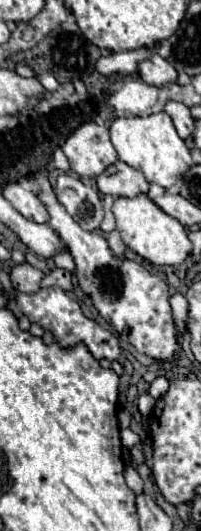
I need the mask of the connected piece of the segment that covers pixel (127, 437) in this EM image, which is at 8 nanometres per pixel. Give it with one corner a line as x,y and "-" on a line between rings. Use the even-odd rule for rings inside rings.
125,428
120,430
120,439
123,447
131,448
141,440
141,437
130,428

